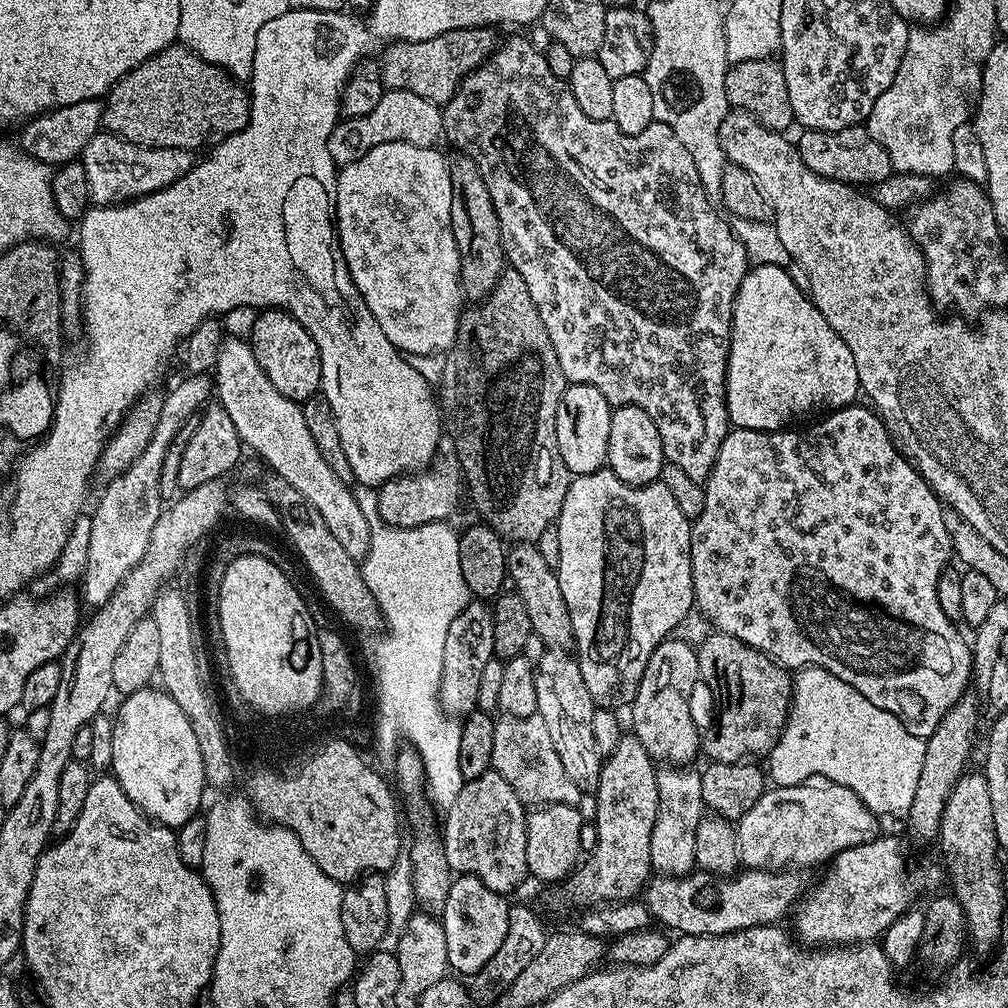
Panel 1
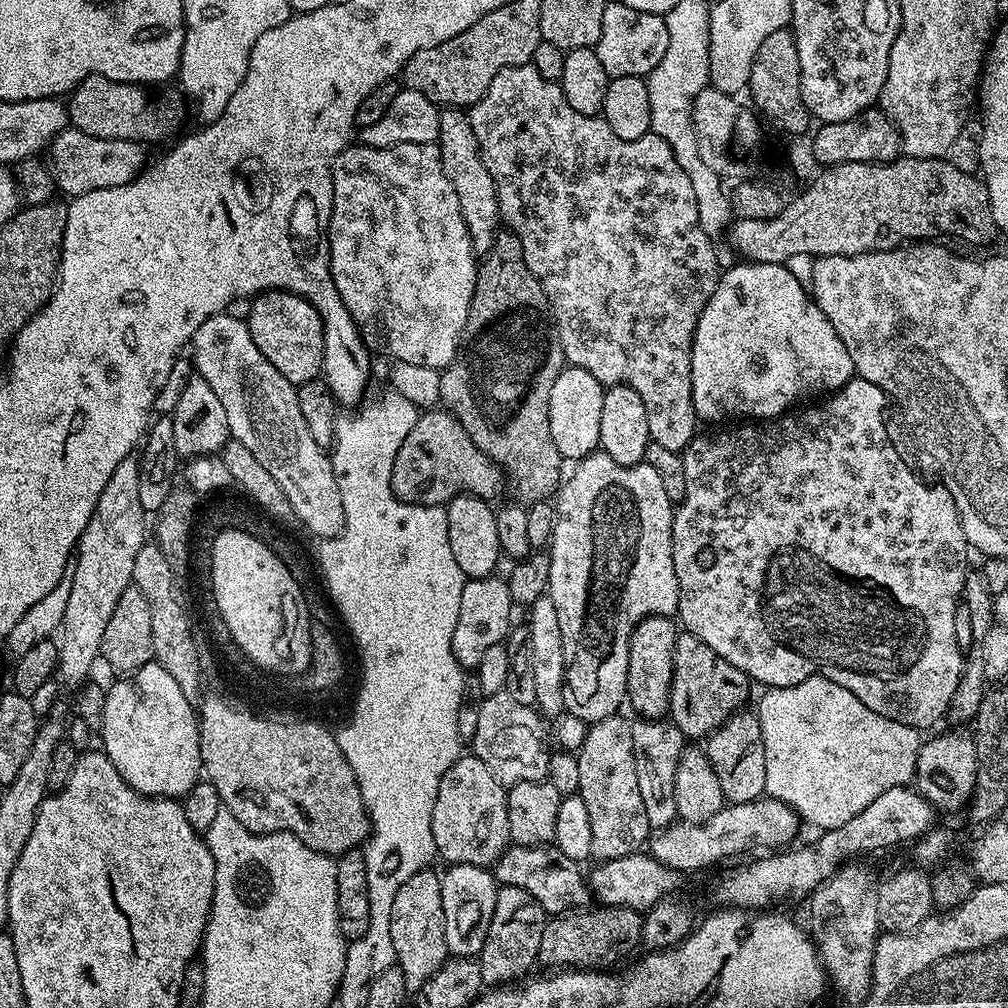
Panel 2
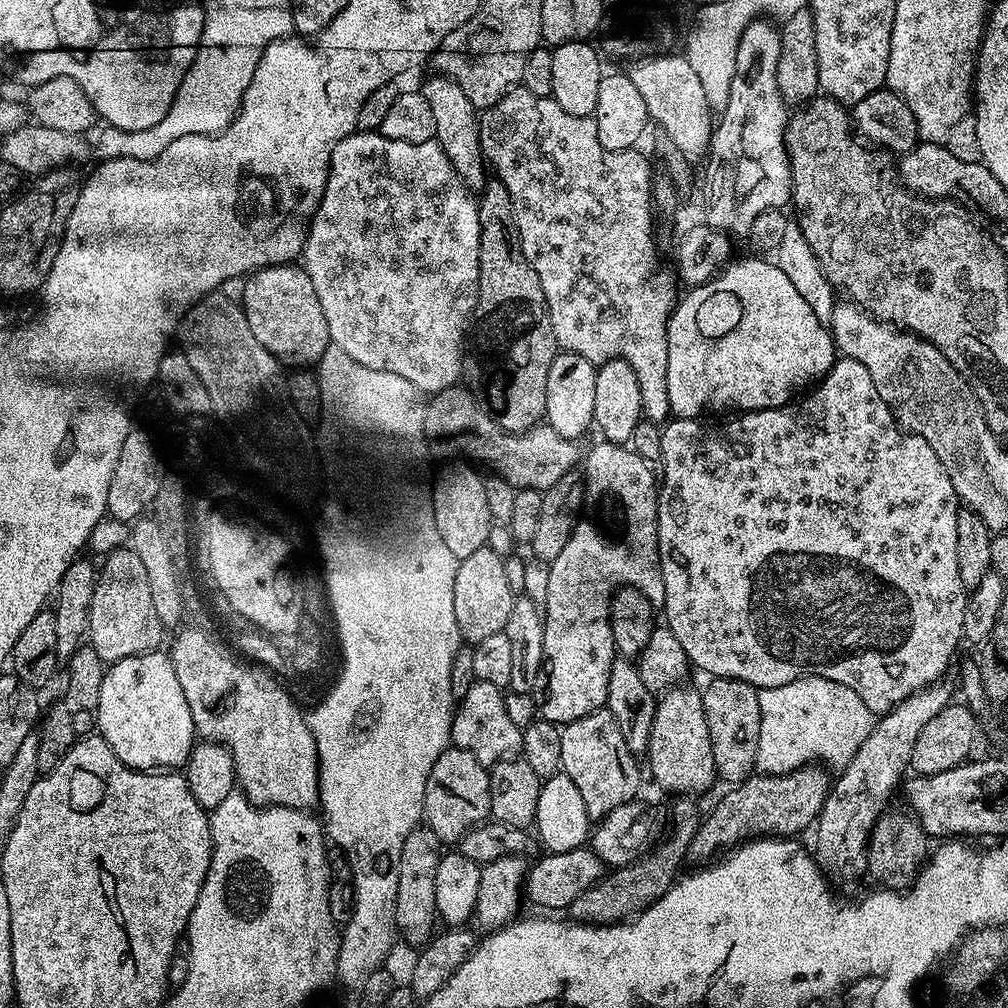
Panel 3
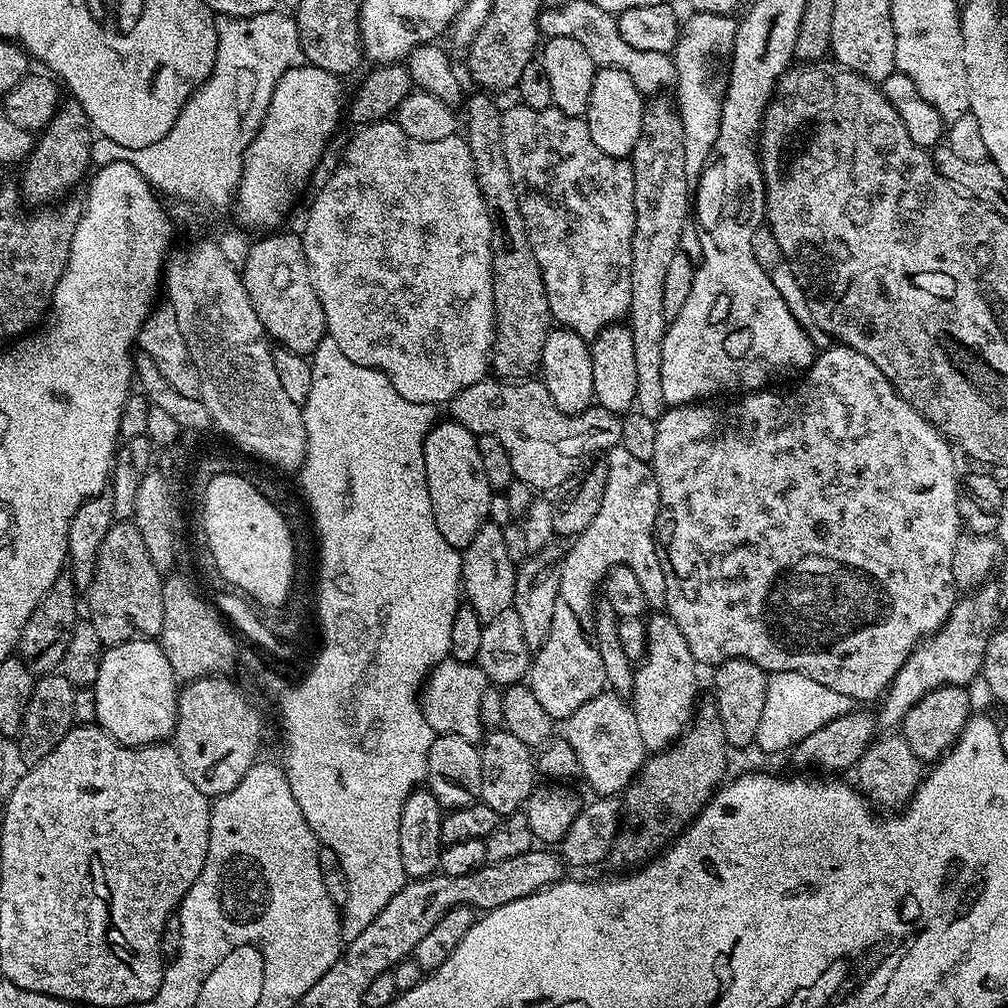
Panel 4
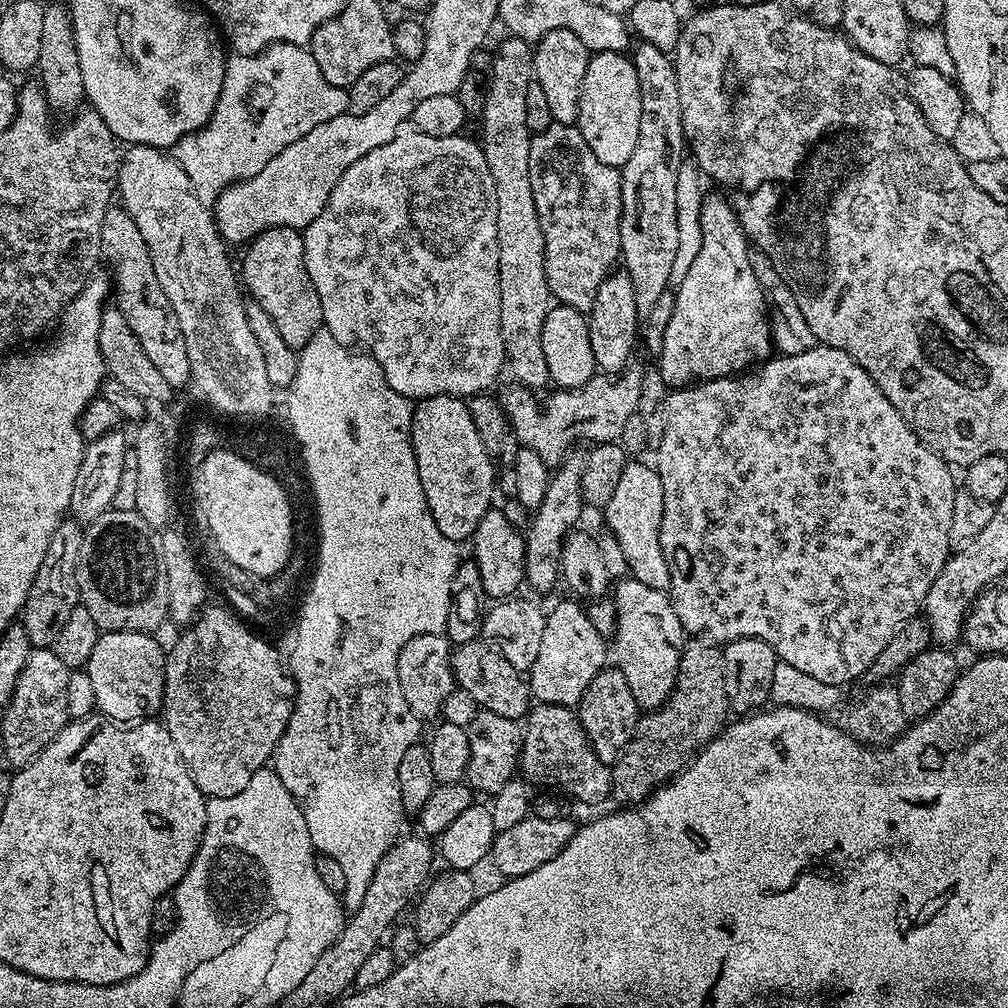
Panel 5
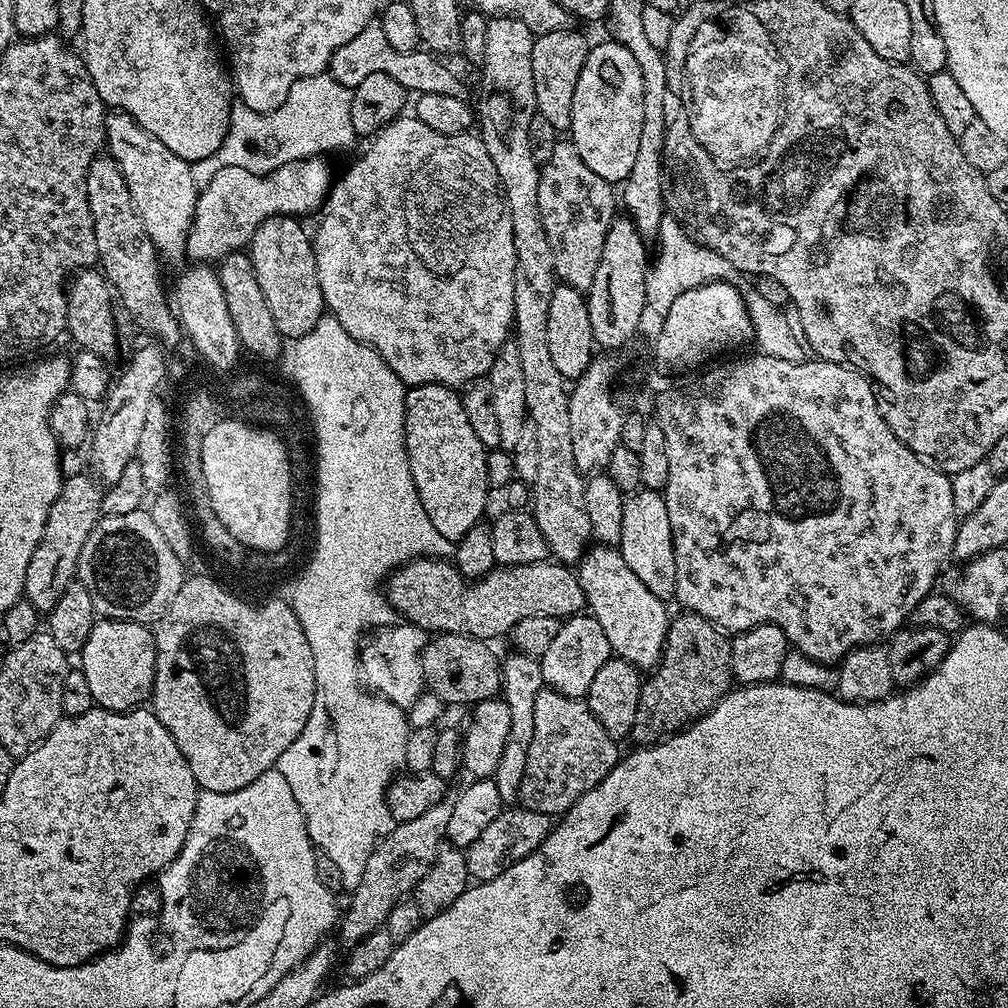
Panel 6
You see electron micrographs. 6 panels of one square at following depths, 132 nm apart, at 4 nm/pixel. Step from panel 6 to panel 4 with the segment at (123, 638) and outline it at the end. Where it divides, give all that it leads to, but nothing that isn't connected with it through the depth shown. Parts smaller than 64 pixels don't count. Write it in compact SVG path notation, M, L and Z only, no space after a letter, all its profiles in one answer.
M141 638L105 647L94 687L98 702L96 724L111 734L117 744L124 744L128 748L141 748L147 744L167 741L175 733L180 697L178 681L170 662L166 662L166 654L155 639Z

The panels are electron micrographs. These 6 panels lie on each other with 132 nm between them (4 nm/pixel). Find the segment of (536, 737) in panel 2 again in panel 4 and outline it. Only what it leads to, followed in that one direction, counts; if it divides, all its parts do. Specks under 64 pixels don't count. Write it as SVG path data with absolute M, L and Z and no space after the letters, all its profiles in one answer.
M451 658L441 660L435 668L429 671L428 678L422 685L420 696L420 708L433 733L442 736L458 734L458 738L479 741L486 732L485 724L480 720L479 704L489 684L479 664L475 662L467 664Z

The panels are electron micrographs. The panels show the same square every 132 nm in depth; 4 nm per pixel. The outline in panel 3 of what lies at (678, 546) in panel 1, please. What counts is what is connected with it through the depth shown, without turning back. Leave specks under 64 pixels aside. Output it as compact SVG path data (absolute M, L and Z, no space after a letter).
M599 442L586 452L582 464L586 494L584 510L576 529L570 534L570 542L558 558L550 561L548 573L550 586L543 601L545 624L544 663L542 671L543 698L538 712L543 719L557 726L563 726L586 718L592 712L601 711L608 703L610 668L618 659L614 646L614 634L610 623L612 597L625 586L642 590L653 606L663 605L666 586L660 569L660 550L656 547L656 501L658 480L652 477L653 470L631 447L622 444Z

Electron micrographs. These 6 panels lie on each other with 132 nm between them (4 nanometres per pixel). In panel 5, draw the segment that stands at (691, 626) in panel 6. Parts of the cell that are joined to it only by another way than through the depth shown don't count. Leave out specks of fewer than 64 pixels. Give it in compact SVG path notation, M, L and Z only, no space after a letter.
M692 642L680 655L678 678L674 690L669 694L667 702L661 708L641 715L638 721L639 731L633 735L632 741L624 748L623 754L612 769L611 799L617 800L620 806L635 806L647 800L658 788L664 787L668 781L680 775L696 756L716 736L724 731L730 720L730 709L726 698L726 674L724 673L724 653L719 647L708 642Z

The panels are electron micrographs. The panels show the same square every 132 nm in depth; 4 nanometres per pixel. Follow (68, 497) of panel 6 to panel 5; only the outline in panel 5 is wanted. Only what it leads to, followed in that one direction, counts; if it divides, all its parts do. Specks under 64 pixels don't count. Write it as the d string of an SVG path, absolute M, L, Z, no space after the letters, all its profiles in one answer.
M66 518L58 526L58 530L54 530L54 538L46 550L46 558L42 558L42 566L38 566L38 574L30 586L30 594L26 594L22 613L26 638L30 638L33 648L52 648L62 626L69 621L70 614L81 605L76 567L83 541L84 528L72 518Z

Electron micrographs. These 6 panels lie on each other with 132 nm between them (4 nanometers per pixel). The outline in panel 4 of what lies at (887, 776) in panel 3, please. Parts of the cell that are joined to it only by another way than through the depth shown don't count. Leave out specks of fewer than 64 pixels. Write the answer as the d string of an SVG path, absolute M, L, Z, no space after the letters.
M996 582L982 584L957 599L944 625L912 651L902 670L898 670L898 674L888 685L888 691L879 701L878 724L881 729L899 729L906 714L920 699L930 694L930 690L945 688L951 684L968 686L975 676L977 679L981 675L988 637L998 627L996 612L998 613L999 608L1000 586Z

